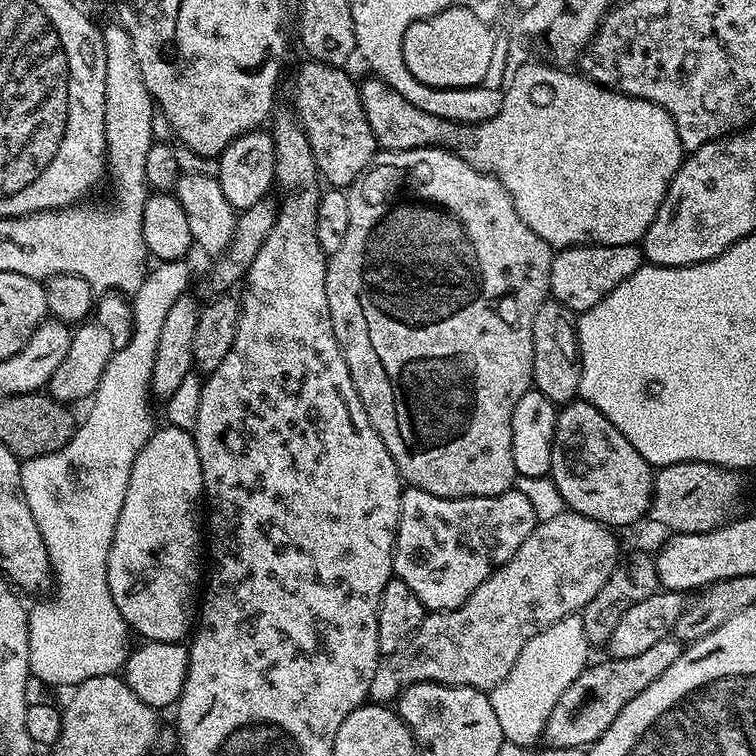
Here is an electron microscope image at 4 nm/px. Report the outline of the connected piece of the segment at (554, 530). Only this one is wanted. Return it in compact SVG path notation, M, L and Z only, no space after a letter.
M571 510L539 521L530 538L526 538L516 553L490 578L486 578L486 582L482 582L470 598L466 598L462 607L449 612L428 612L410 639L381 659L374 682L370 682L369 697L376 702L392 702L405 688L422 682L453 684L459 688L476 688L480 692L491 693L492 688L510 674L510 666L518 662L518 654L522 654L522 646L526 646L530 638L554 626L554 622L562 618L583 613L590 598L602 590L618 559L616 536L617 533L607 524L600 524L594 518L586 518Z

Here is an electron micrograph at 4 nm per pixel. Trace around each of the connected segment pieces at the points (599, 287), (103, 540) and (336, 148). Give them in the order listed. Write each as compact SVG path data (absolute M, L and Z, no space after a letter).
M580 244L576 248L561 248L552 257L550 266L551 299L565 304L573 314L579 314L598 306L614 286L618 286L642 263L642 252L635 244L606 246L605 244Z
M166 260L149 267L148 275L144 277L142 286L138 286L138 290L131 293L130 296L132 306L132 333L130 338L126 342L126 346L122 346L122 350L118 350L114 354L114 358L110 358L110 362L106 362L106 370L102 370L102 378L98 382L95 392L90 397L90 403L87 405L87 407L89 406L88 417L82 420L82 423L77 427L76 433L70 438L70 442L66 443L66 446L62 449L56 453L46 454L44 457L25 459L20 466L22 490L26 494L26 506L30 506L30 514L34 514L34 522L38 522L38 530L42 534L42 542L46 542L46 554L50 558L52 579L54 581L54 591L47 598L44 598L49 598L49 600L44 600L41 604L31 605L28 608L30 670L33 676L38 677L42 682L46 682L50 686L56 687L57 684L60 688L69 687L68 689L71 689L75 685L86 682L86 678L115 676L128 661L128 653L130 651L128 636L130 637L130 629L118 610L115 598L112 597L108 589L108 559L110 558L110 546L114 542L114 530L118 526L118 514L122 514L122 502L126 502L126 486L130 486L130 470L134 466L134 458L138 458L142 446L146 446L146 442L152 437L154 431L152 408L148 405L152 391L150 374L154 370L154 354L158 351L158 337L160 331L162 331L163 322L166 319L166 313L170 311L170 306L174 306L174 302L178 302L180 296L185 295L189 291L188 268L186 265L187 263L184 260Z
M311 58L303 62L305 64L297 70L296 85L292 88L294 115L310 142L317 173L323 179L325 176L331 187L347 189L378 152L370 122L366 122L362 110L357 81L352 81L344 73L345 69L335 64L319 64Z

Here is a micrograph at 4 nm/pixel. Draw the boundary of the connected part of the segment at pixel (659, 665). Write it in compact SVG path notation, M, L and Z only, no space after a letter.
M669 638L662 642L654 642L650 650L645 650L643 654L638 654L634 658L604 658L601 664L589 663L570 686L566 686L566 694L558 698L557 705L550 712L550 718L544 727L542 737L543 743L550 748L558 747L578 747L587 749L602 735L622 714L622 706L630 702L630 698L638 698L650 682L655 682L657 678L662 678L665 670L670 670L674 662L678 662L682 651L681 641Z

